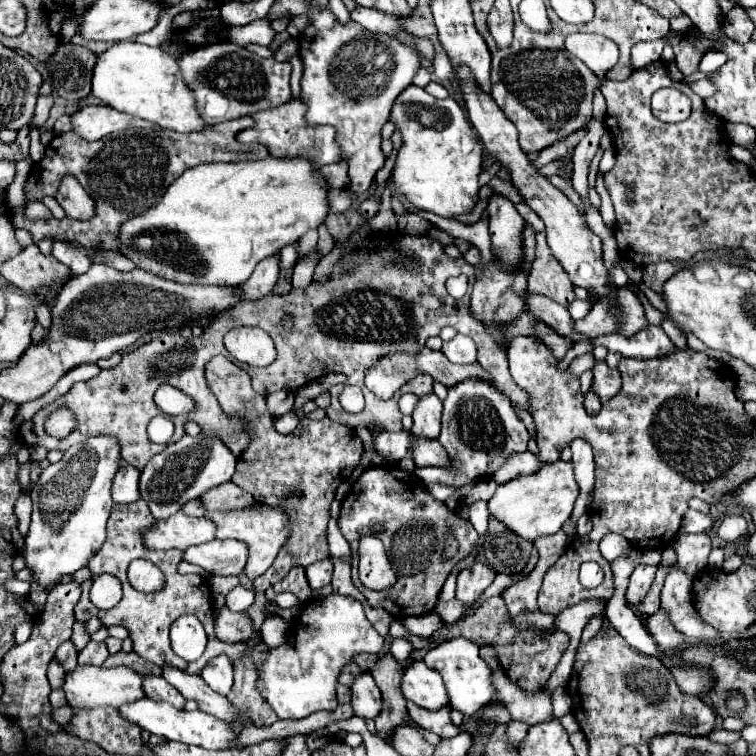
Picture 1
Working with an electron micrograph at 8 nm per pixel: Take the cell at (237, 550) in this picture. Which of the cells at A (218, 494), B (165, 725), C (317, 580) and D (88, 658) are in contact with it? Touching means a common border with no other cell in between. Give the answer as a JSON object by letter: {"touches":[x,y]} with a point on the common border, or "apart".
{"A":"apart","B":"apart","C":"apart","D":"apart"}

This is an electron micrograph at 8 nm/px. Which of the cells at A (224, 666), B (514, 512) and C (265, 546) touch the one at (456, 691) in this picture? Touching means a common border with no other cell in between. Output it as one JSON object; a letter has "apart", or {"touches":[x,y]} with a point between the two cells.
{"A":"apart","B":"apart","C":"apart"}

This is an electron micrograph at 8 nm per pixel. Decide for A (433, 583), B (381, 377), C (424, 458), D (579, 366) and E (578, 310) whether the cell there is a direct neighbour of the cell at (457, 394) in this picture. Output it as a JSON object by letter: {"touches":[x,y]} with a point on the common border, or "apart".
{"A":{"touches":[420,478]},"B":{"touches":[473,378]},"C":{"touches":[439,466]},"D":"apart","E":"apart"}

